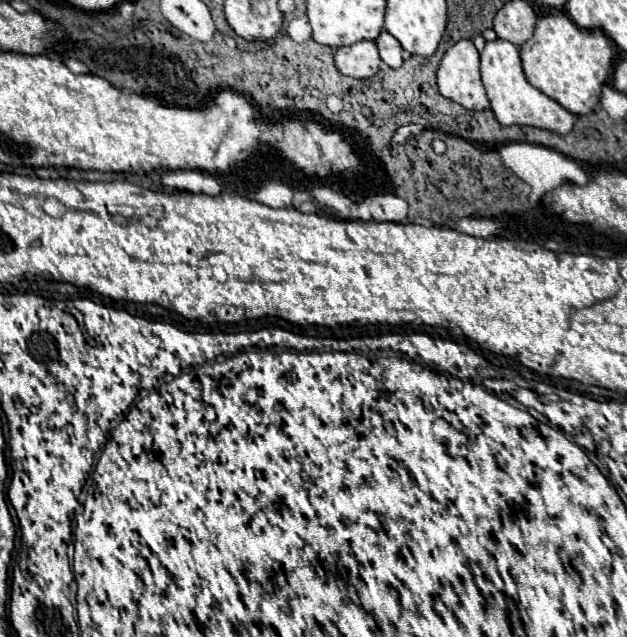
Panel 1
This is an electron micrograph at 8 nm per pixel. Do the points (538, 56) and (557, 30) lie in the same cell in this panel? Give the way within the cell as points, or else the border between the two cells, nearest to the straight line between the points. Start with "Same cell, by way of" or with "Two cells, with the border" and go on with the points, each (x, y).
Same cell, by way of (548, 47)

